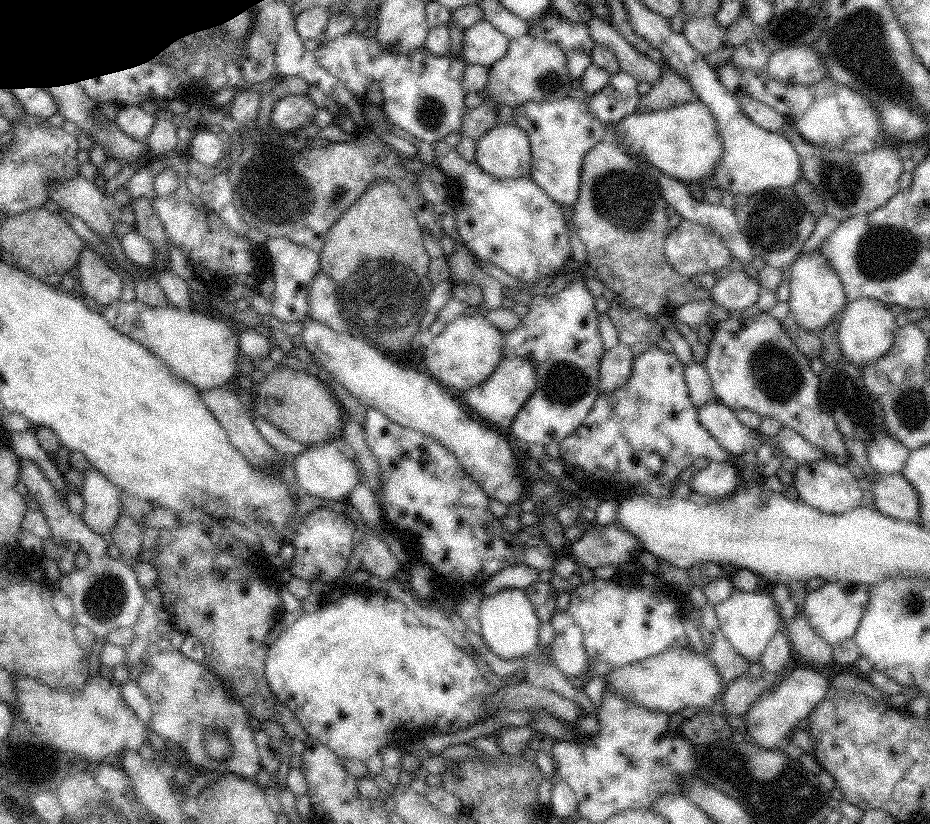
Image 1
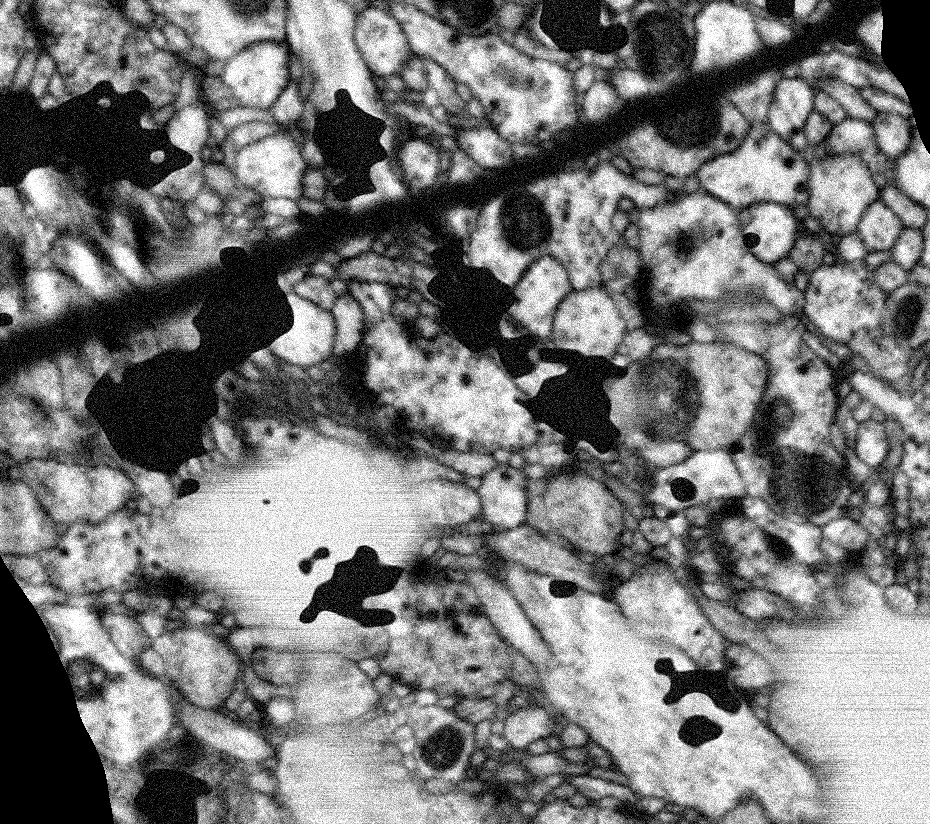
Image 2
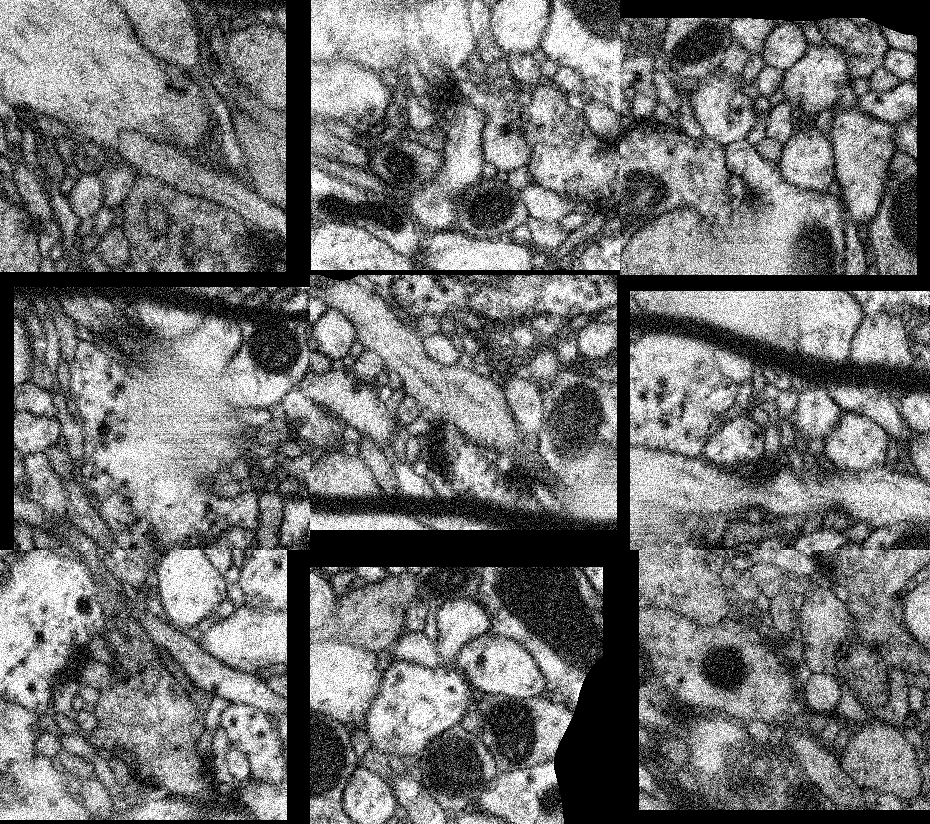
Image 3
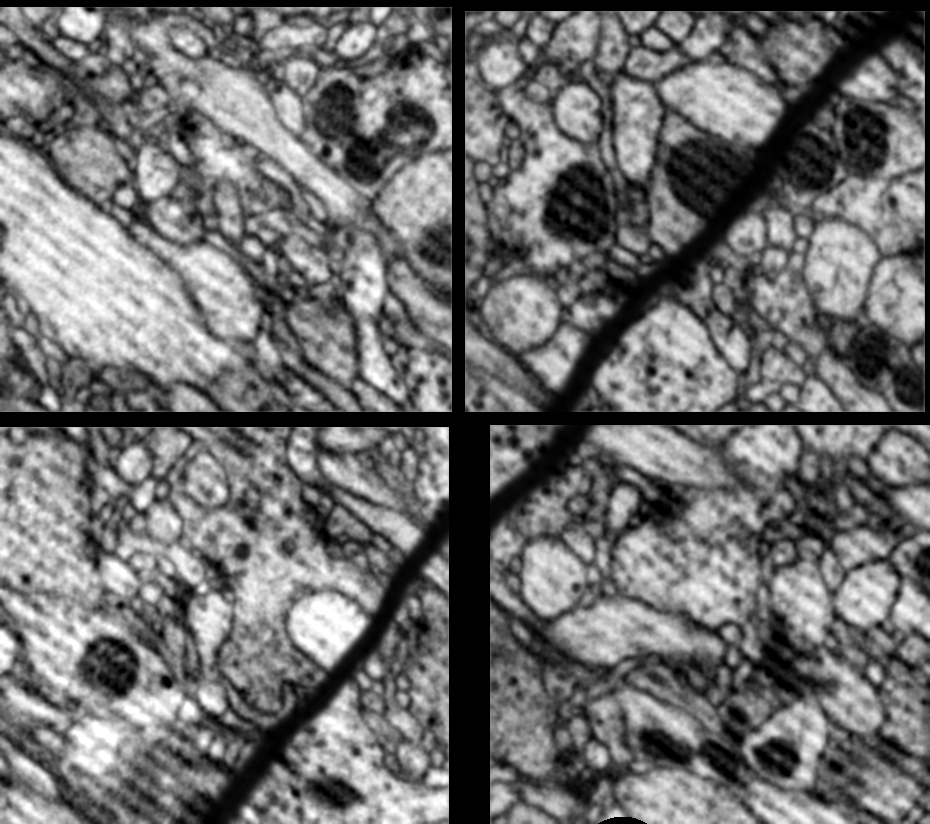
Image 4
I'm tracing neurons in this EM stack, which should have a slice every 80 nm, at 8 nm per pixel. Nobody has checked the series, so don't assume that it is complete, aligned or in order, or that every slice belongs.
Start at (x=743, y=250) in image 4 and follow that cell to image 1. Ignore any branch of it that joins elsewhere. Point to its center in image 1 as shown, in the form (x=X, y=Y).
(x=739, y=292)

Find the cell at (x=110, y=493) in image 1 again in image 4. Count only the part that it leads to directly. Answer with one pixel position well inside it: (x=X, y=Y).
(x=135, y=462)

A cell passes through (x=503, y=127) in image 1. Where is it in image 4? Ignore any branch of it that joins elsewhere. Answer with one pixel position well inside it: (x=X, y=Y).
(x=577, y=110)

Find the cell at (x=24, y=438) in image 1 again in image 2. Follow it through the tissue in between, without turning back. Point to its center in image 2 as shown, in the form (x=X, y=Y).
(x=539, y=766)

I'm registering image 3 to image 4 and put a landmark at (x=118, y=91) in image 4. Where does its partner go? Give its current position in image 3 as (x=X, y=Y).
(x=368, y=406)

